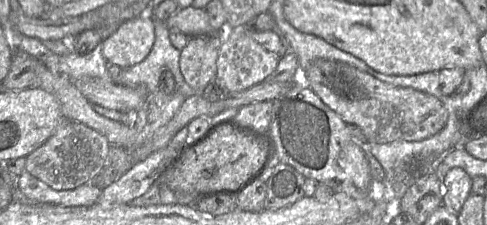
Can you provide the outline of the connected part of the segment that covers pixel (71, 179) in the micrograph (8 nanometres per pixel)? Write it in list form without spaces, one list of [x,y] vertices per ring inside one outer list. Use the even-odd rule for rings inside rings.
[[[63,118],[51,137],[26,157],[25,170],[56,190],[70,190],[91,183],[103,170],[111,144],[105,136],[83,123]]]

